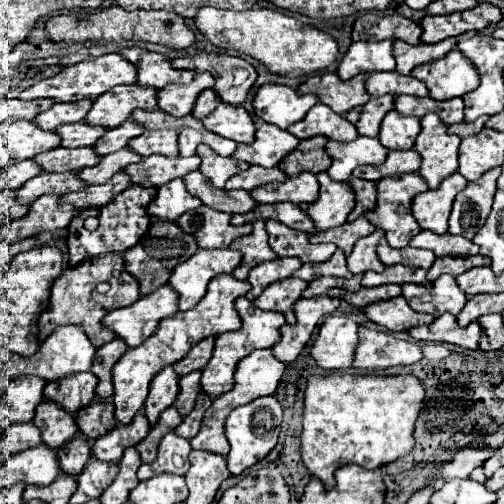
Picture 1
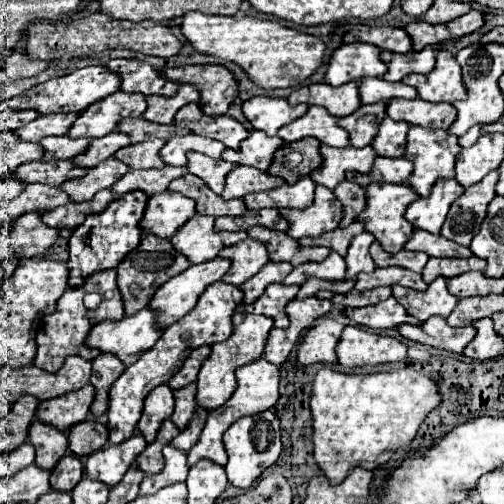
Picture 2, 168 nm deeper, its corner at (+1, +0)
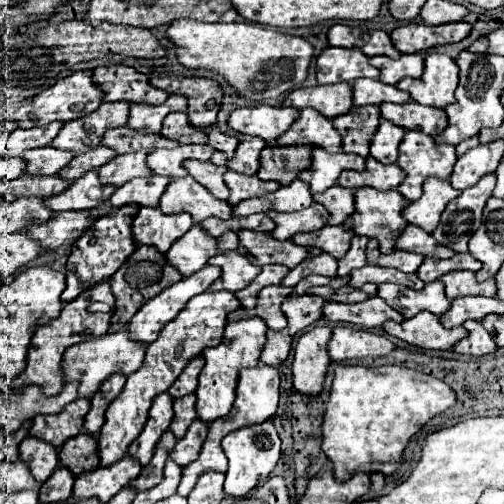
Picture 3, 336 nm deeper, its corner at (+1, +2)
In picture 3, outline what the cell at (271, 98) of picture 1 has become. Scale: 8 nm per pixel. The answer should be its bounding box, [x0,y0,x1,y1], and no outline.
[228,105,300,145]

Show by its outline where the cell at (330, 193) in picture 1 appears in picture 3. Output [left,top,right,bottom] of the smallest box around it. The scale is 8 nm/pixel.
[268,203,330,239]

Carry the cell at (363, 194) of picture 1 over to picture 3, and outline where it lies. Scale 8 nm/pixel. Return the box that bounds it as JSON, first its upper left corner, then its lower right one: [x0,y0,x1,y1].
[314,185,354,225]

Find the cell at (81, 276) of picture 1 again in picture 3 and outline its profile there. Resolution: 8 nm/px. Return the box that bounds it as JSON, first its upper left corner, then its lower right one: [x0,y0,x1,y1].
[14,281,114,395]

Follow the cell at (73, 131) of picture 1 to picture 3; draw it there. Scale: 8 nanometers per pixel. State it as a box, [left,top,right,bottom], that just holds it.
[22,145,74,175]

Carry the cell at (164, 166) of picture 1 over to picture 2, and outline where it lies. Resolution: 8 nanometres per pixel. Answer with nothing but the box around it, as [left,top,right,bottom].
[112,165,186,197]

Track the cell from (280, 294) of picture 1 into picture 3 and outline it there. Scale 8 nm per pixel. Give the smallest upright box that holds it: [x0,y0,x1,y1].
[228,285,292,331]

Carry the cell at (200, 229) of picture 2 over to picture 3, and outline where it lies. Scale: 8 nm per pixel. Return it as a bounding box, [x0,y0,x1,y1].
[166,223,240,277]

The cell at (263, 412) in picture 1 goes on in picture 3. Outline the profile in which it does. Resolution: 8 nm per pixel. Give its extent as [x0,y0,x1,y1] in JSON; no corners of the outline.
[222,419,280,497]

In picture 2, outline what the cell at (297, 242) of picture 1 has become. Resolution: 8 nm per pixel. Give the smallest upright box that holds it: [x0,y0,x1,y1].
[246,225,330,267]

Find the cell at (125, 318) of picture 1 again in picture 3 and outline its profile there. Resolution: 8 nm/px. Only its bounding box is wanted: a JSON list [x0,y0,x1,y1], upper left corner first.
[64,327,146,397]

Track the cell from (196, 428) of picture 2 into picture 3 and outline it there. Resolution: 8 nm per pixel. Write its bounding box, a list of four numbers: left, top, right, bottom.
[170,419,208,467]

